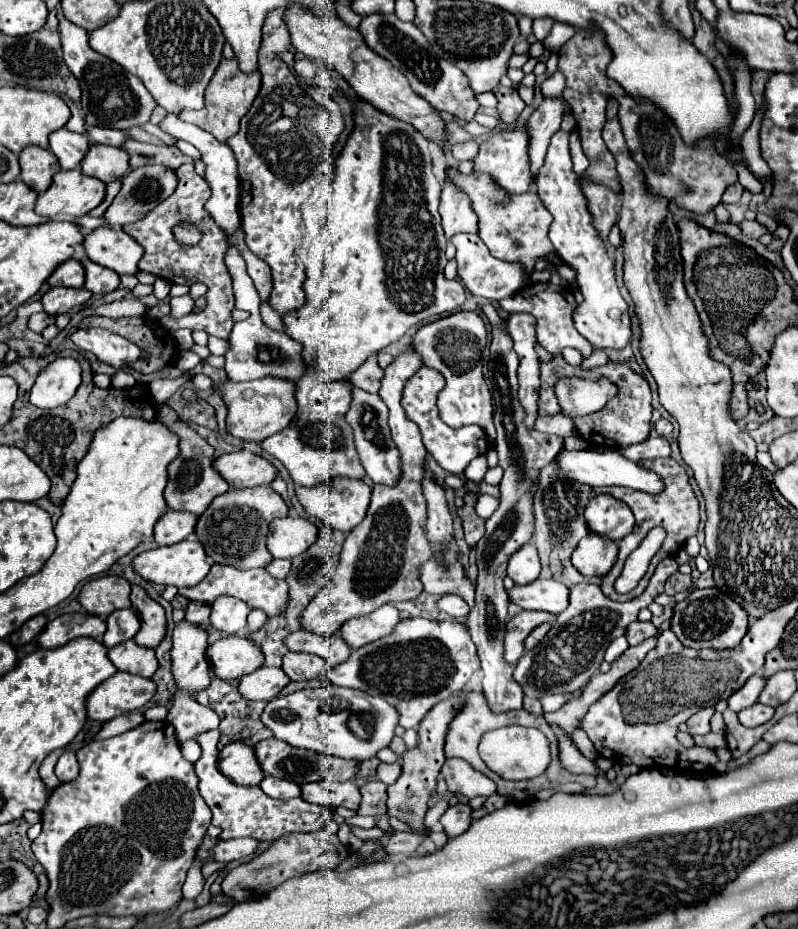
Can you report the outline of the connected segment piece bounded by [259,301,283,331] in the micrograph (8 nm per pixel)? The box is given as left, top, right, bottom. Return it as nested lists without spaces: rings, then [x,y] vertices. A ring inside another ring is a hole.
[[[263,301],[263,303],[261,303],[259,313],[261,313],[261,319],[263,319],[263,323],[265,323],[267,327],[277,329],[277,331],[283,331],[283,321],[281,321],[281,317],[269,307],[269,301]]]

